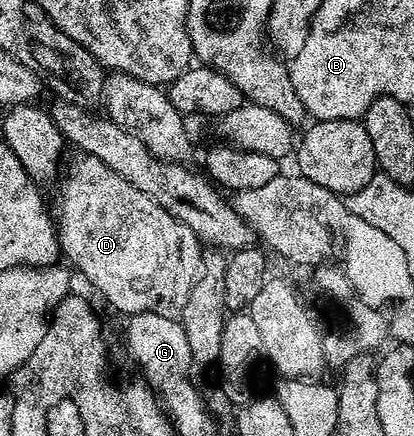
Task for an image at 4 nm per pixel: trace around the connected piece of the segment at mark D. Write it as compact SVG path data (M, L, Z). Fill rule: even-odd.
M88 155L78 158L78 161L70 163L69 170L67 165L60 178L57 213L55 209L57 239L61 242L62 254L66 258L69 256L68 264L74 270L77 268L124 315L154 313L180 318L183 303L187 303L187 295L197 277L203 252L201 242L191 227L179 223L175 215L163 211L155 199L143 195L143 191L127 183L123 175L115 175L107 163Z

